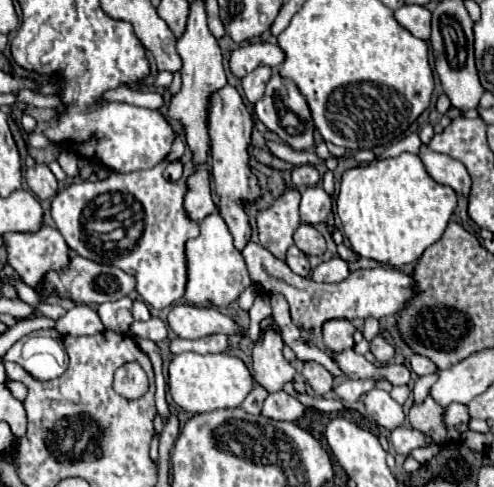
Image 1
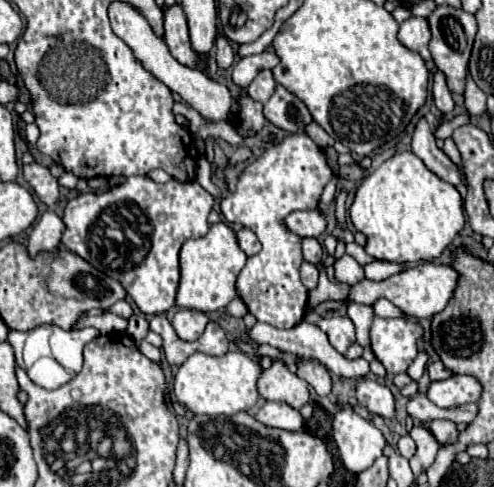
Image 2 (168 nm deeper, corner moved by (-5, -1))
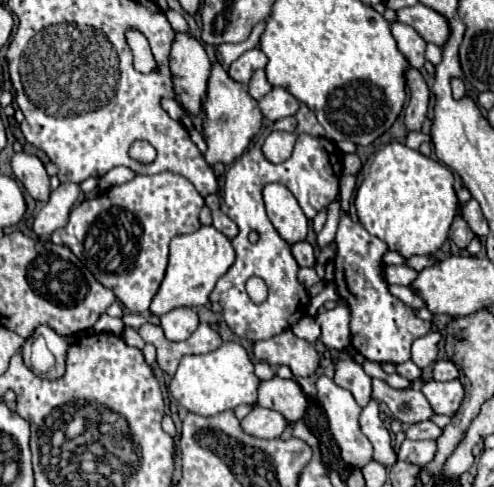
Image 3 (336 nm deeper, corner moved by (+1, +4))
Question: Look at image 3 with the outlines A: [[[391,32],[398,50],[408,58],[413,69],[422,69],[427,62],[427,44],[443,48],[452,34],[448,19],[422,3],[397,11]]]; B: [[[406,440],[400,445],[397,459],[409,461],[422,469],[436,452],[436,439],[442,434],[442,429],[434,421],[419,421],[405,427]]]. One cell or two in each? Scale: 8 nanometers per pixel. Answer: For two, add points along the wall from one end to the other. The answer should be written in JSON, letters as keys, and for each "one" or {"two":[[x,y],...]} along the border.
{"A":{"two":[[397,20],[408,24],[426,44]]},"B":{"two":[[406,438],[421,439],[435,440]]}}

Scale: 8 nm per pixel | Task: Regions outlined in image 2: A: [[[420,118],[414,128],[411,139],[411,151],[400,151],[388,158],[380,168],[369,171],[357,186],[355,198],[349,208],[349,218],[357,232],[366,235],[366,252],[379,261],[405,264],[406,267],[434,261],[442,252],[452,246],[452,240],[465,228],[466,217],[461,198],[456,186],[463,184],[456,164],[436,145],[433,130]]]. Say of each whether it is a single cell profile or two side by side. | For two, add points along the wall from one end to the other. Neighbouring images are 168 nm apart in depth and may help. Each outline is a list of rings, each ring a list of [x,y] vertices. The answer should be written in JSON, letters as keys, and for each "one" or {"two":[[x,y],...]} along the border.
{"A":{"two":[[410,151],[441,179],[455,186]]}}

